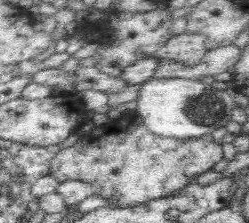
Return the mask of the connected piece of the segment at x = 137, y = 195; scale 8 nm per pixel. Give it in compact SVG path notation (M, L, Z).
M135 109L123 114L121 120L109 119L82 135L77 144L57 152L50 163L49 175L60 183L89 183L95 195L117 207L136 207L184 192L199 174L212 170L220 162L223 158L221 148L221 141L215 141L211 135L176 142L153 134Z

